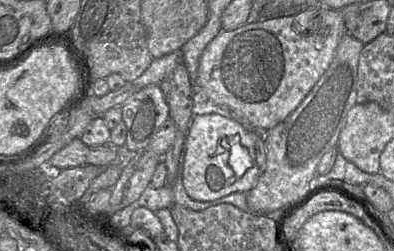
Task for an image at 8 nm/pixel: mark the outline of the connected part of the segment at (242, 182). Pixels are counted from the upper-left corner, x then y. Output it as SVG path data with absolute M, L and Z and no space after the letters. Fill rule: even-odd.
M214 112L195 115L184 144L183 185L188 196L209 202L234 192L249 192L260 176L255 141L256 134L231 117Z

